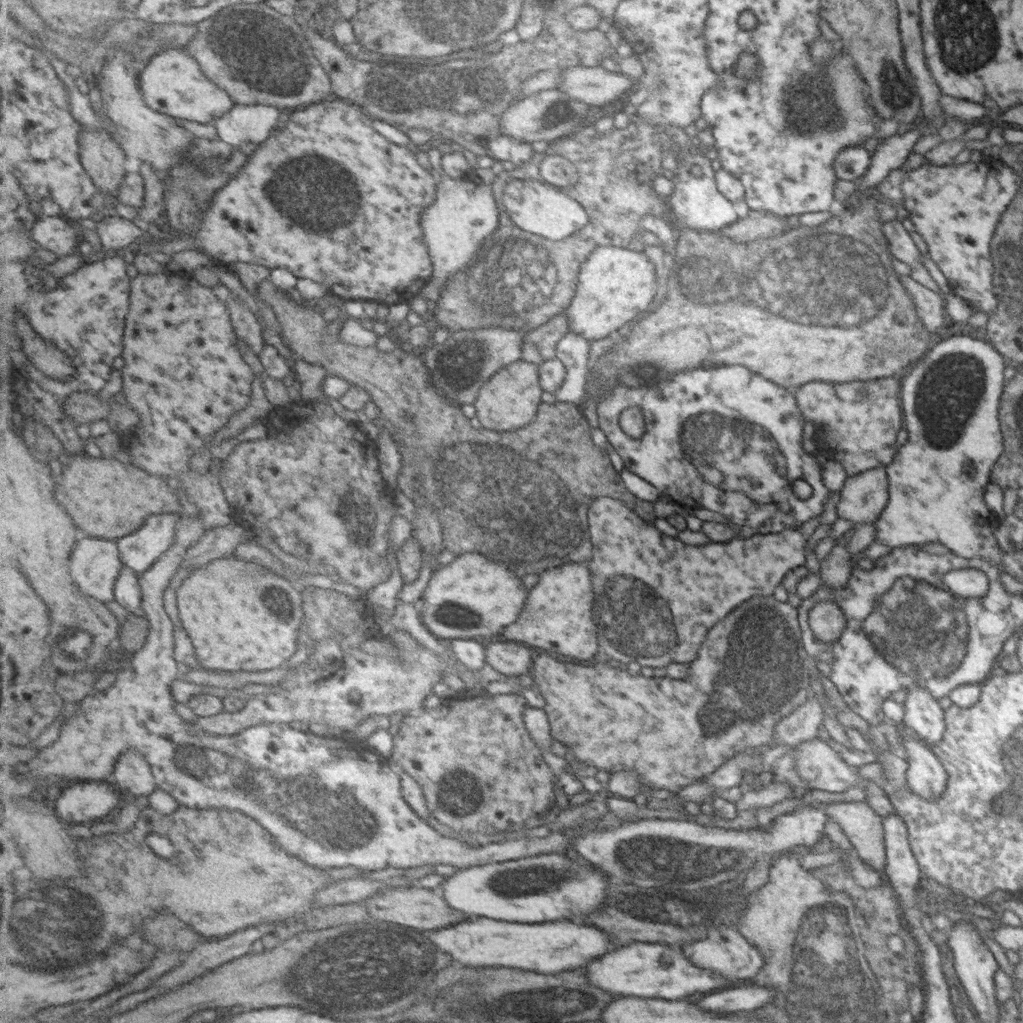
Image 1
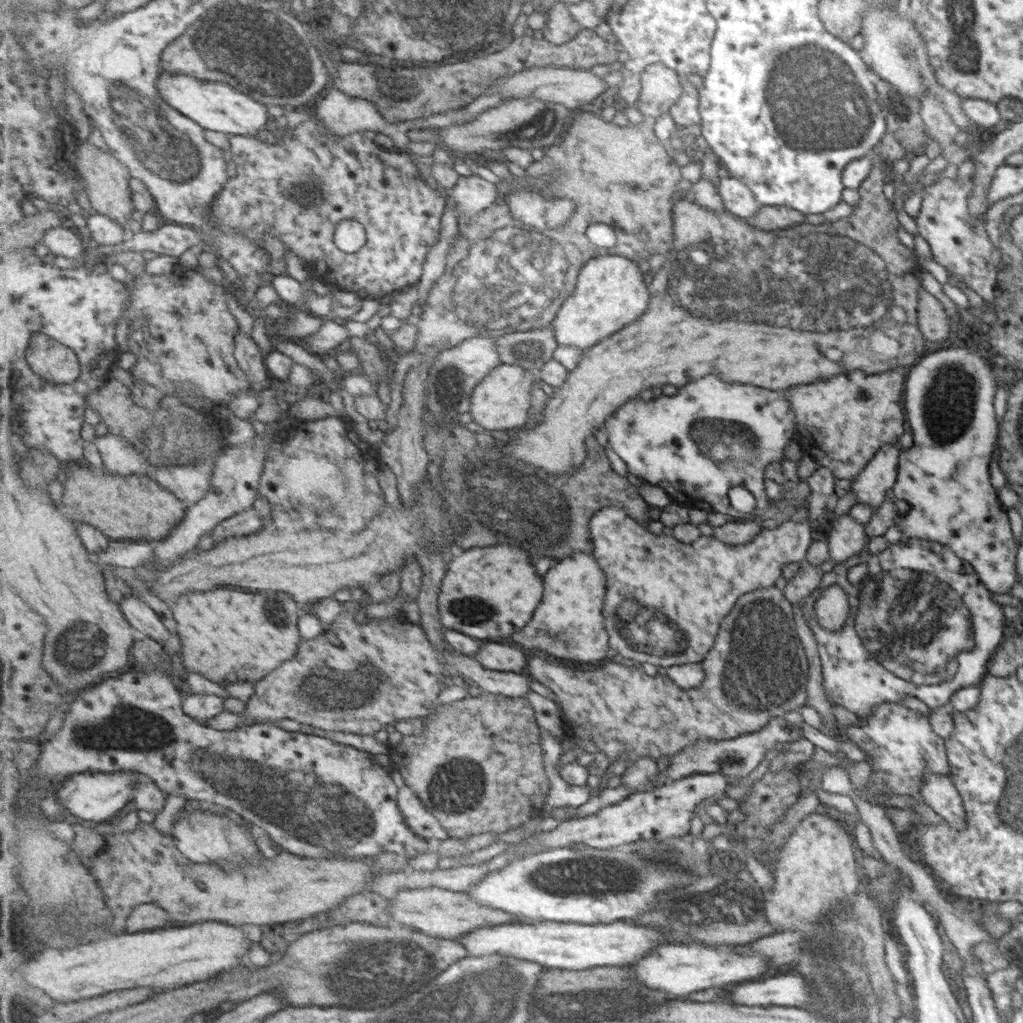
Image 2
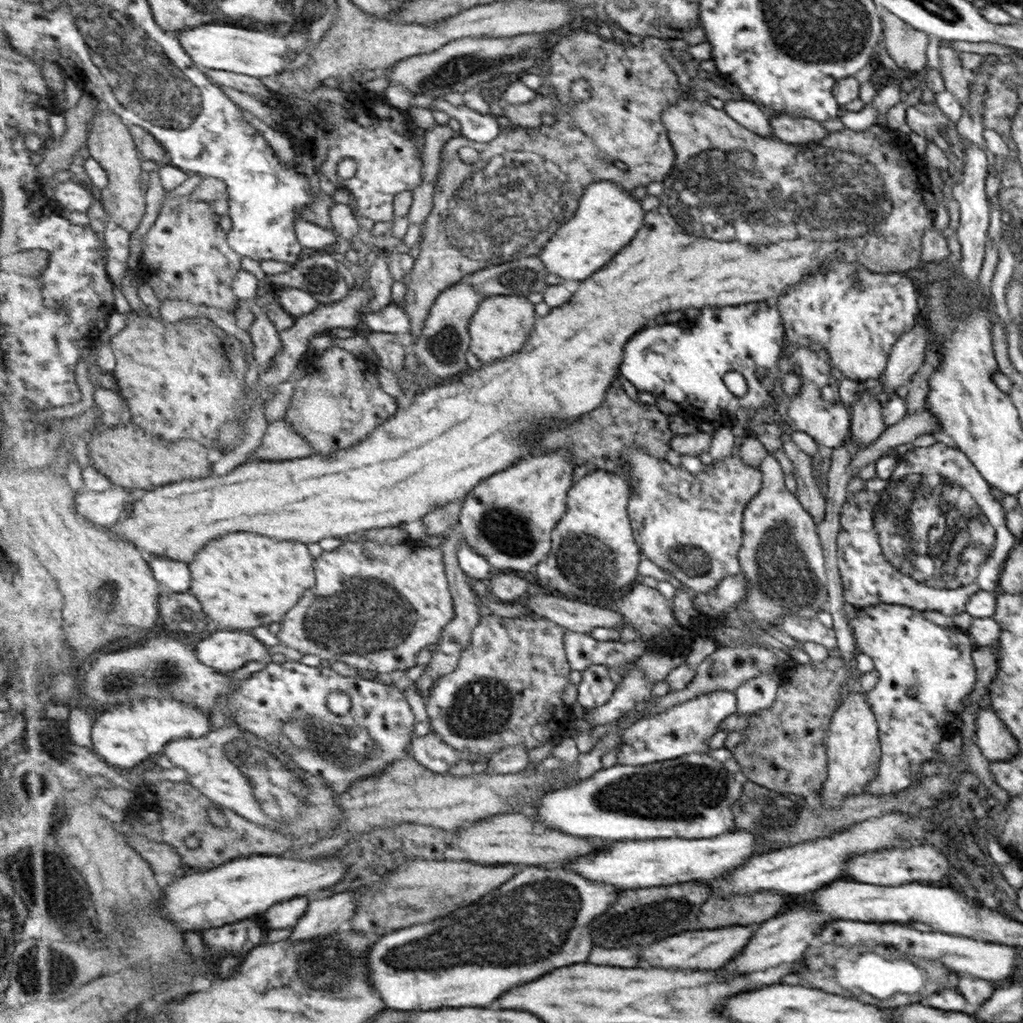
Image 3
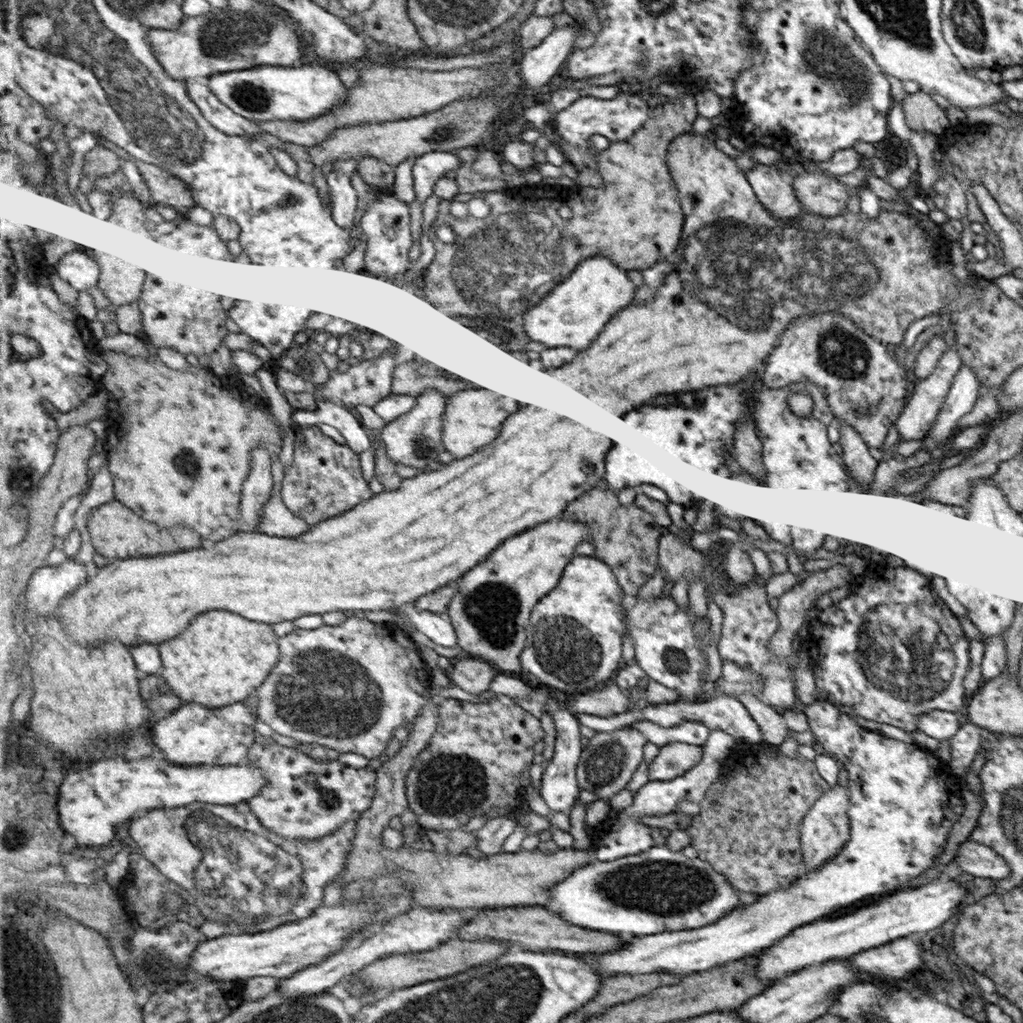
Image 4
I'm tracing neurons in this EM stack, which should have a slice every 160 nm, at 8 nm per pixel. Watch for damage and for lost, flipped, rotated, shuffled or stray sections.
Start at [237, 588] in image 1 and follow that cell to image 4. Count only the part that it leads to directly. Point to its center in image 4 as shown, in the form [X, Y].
[224, 659]

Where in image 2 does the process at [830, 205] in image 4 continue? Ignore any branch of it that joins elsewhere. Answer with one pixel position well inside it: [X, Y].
[769, 218]

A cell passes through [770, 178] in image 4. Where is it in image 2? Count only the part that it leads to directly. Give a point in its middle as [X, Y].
[738, 198]

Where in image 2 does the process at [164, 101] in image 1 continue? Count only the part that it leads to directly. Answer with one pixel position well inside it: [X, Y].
[218, 108]

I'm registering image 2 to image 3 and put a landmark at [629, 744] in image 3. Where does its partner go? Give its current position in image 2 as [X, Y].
[601, 823]

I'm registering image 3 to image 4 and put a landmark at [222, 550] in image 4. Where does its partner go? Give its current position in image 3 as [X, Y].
[242, 475]

